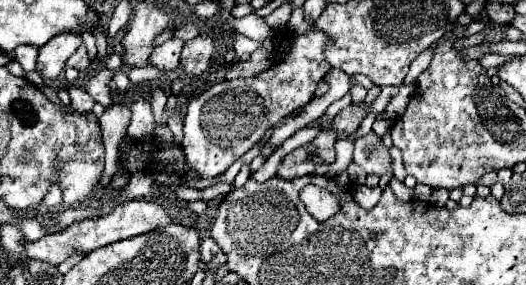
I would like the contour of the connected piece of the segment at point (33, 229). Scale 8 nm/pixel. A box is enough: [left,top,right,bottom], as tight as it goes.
[18,219,46,241]

